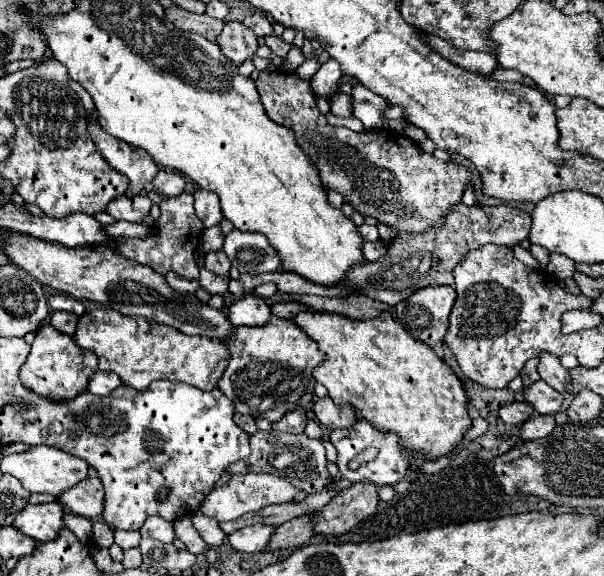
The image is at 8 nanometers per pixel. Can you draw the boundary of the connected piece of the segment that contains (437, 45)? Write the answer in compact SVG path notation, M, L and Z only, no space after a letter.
M426 34L430 40L430 46L434 46L434 50L438 54L442 54L444 58L448 58L452 64L464 68L464 70L470 70L470 72L476 72L476 74L482 74L482 76L492 76L492 72L496 70L498 62L494 60L492 54L488 52L468 52L468 50L456 50L454 46L448 46L444 44L444 40L432 36L432 34Z

